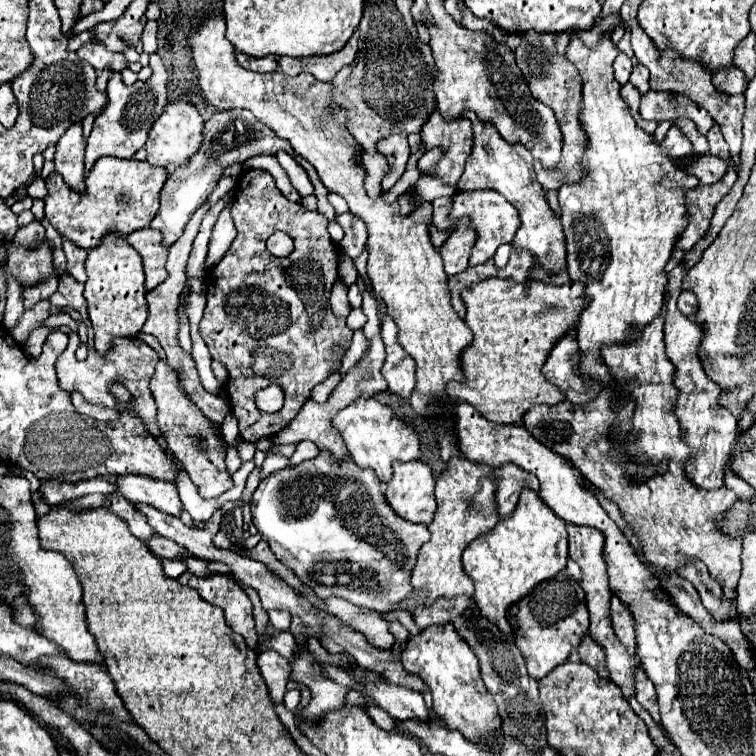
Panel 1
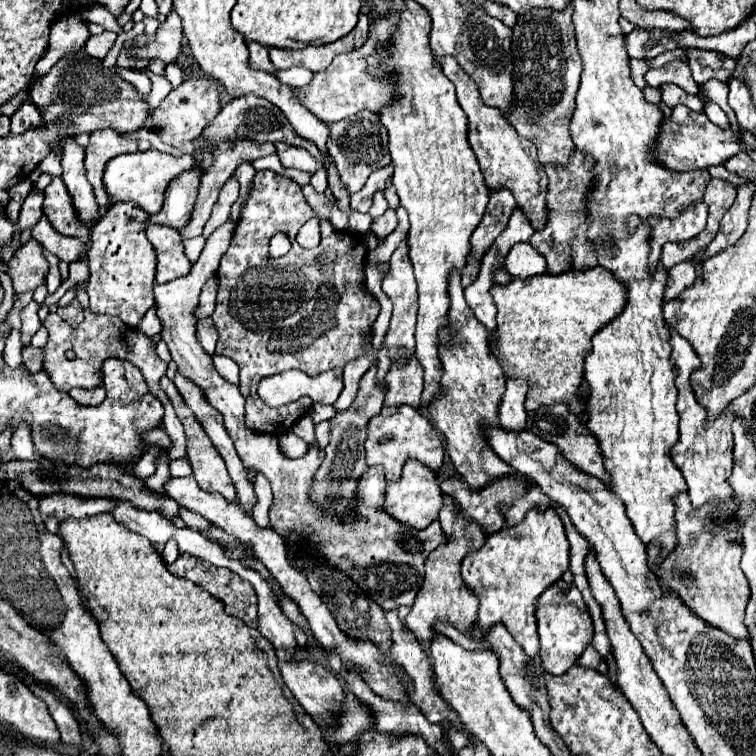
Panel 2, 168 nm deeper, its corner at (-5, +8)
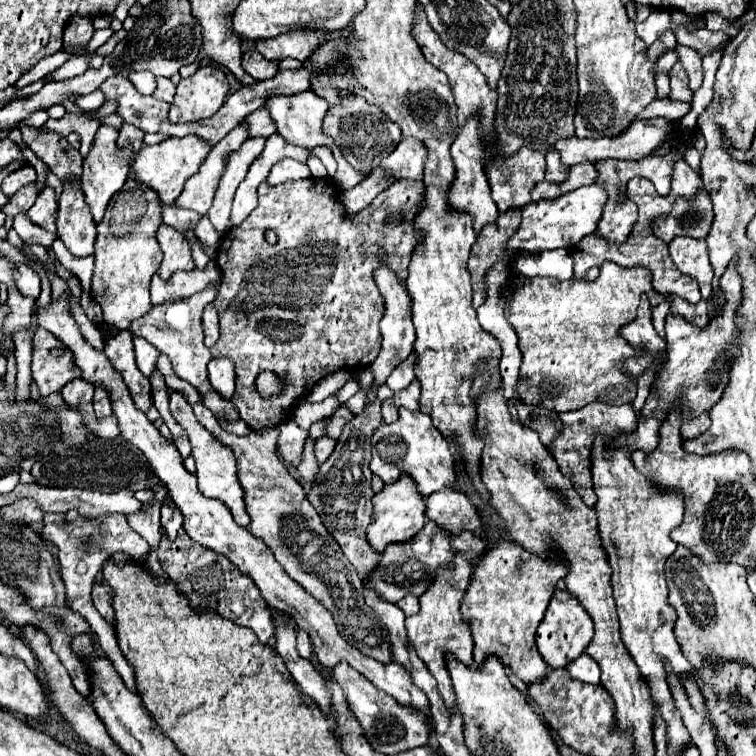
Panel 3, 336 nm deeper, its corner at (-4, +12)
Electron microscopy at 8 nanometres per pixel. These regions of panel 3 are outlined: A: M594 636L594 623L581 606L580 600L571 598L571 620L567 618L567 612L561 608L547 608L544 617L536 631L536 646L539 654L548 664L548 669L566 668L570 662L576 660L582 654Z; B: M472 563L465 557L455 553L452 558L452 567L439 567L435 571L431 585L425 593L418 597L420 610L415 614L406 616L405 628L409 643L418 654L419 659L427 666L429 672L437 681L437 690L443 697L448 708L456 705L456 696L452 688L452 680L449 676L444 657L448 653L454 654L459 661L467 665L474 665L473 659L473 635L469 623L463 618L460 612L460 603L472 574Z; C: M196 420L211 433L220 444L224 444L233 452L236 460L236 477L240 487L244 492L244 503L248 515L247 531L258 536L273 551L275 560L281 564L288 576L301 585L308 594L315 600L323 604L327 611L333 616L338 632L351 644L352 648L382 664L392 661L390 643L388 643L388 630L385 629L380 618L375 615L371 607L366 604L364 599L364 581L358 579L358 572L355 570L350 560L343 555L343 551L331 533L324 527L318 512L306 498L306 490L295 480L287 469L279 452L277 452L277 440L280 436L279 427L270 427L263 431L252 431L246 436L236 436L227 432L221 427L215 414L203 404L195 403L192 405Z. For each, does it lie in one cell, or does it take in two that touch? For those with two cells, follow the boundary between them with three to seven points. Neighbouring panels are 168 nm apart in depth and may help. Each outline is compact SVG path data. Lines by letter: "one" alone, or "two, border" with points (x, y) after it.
A: one
B: one
C: one

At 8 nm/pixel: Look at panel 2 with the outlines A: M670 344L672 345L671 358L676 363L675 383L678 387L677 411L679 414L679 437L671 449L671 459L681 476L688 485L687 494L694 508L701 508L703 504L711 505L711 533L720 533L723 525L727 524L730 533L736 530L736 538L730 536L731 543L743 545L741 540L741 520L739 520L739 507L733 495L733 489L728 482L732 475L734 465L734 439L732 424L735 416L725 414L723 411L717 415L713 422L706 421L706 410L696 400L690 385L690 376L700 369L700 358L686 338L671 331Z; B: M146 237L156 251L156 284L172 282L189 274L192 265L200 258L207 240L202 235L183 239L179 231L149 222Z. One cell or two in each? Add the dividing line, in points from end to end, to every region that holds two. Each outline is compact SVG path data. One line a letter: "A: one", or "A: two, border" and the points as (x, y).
A: one
B: two, border (183, 239), (183, 253), (193, 264)

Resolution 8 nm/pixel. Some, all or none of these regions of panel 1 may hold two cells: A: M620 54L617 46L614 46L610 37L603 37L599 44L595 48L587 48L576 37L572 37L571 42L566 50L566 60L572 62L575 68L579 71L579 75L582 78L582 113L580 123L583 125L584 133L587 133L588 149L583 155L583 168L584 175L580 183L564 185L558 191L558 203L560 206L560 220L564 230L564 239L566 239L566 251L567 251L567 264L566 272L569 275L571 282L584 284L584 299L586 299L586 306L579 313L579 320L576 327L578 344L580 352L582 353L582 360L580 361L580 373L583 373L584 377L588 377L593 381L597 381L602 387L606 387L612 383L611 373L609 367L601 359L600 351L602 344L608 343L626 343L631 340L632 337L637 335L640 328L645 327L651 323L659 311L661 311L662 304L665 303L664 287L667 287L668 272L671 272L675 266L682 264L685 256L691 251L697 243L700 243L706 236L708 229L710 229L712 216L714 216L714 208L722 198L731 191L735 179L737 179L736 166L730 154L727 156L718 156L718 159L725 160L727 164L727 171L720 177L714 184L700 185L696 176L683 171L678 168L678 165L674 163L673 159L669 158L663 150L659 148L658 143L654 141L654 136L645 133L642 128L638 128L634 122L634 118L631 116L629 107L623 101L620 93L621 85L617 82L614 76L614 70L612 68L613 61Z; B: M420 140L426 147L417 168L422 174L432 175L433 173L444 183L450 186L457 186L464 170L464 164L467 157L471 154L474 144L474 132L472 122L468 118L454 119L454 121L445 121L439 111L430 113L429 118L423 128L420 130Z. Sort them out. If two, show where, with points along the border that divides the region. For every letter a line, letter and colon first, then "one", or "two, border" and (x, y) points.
A: two, border (699, 185), (691, 187), (683, 197), (686, 225), (664, 264), (664, 271), (667, 274)
B: two, border (426, 150), (430, 147), (438, 146), (445, 155), (438, 162), (434, 173)

